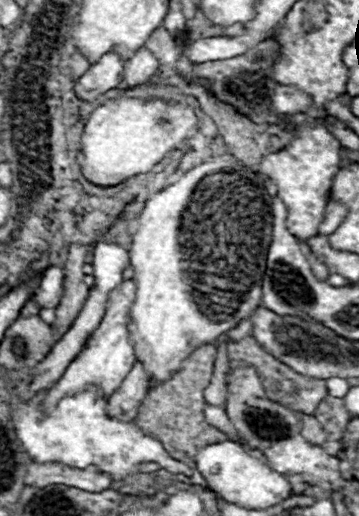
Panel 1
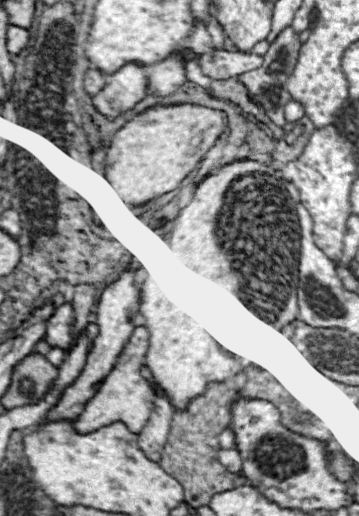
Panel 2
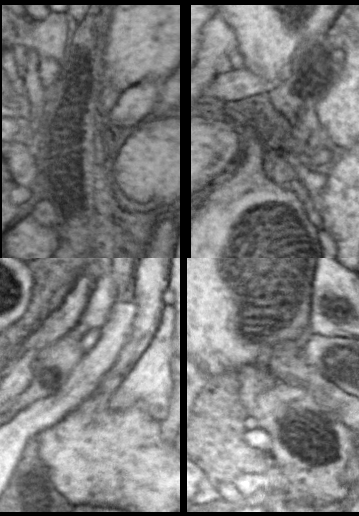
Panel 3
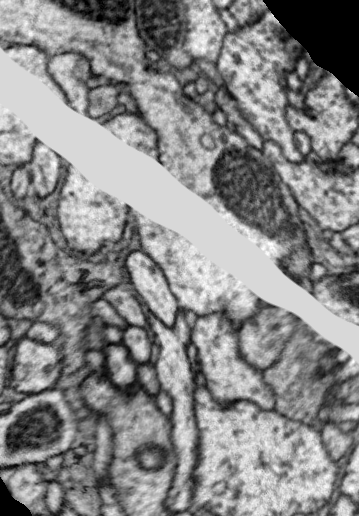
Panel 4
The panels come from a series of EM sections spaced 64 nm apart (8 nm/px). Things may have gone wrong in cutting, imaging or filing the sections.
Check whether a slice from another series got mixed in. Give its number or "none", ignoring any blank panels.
none

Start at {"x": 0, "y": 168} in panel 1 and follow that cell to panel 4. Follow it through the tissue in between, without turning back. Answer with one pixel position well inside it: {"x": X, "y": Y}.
{"x": 47, "y": 333}

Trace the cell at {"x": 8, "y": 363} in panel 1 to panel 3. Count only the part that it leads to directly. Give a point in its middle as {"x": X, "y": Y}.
{"x": 50, "y": 368}

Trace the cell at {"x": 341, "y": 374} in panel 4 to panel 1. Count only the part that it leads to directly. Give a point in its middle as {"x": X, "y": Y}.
{"x": 215, "y": 416}

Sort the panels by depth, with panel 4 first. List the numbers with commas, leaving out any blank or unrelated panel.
4, 3, 2, 1

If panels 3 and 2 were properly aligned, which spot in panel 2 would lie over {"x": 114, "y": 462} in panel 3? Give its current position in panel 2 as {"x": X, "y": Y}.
{"x": 105, "y": 469}

